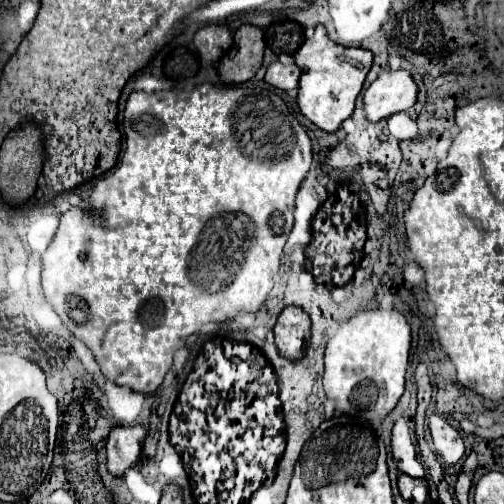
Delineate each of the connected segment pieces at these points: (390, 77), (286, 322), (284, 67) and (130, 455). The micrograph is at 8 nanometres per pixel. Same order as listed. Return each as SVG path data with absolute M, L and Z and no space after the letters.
M406 70L386 72L378 76L364 92L364 112L370 122L390 118L396 112L404 112L414 106L418 88Z
M288 306L280 314L276 328L276 348L286 360L300 360L304 356L304 346L310 338L310 316L298 308Z
M280 60L270 64L268 72L264 76L266 84L270 84L282 92L298 88L298 80L300 80L300 68L296 64L282 64Z
M116 426L106 440L106 466L112 476L122 476L132 468L142 452L146 430L142 426Z

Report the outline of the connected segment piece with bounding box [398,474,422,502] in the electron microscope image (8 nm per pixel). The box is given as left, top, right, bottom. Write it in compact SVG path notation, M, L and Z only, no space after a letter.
M400 474L400 478L398 478L398 490L400 490L400 494L402 494L402 498L406 500L406 502L410 502L410 492L412 492L412 488L416 486L416 484L420 484L422 480L416 480L416 478L410 478L410 476L404 476L404 474Z

